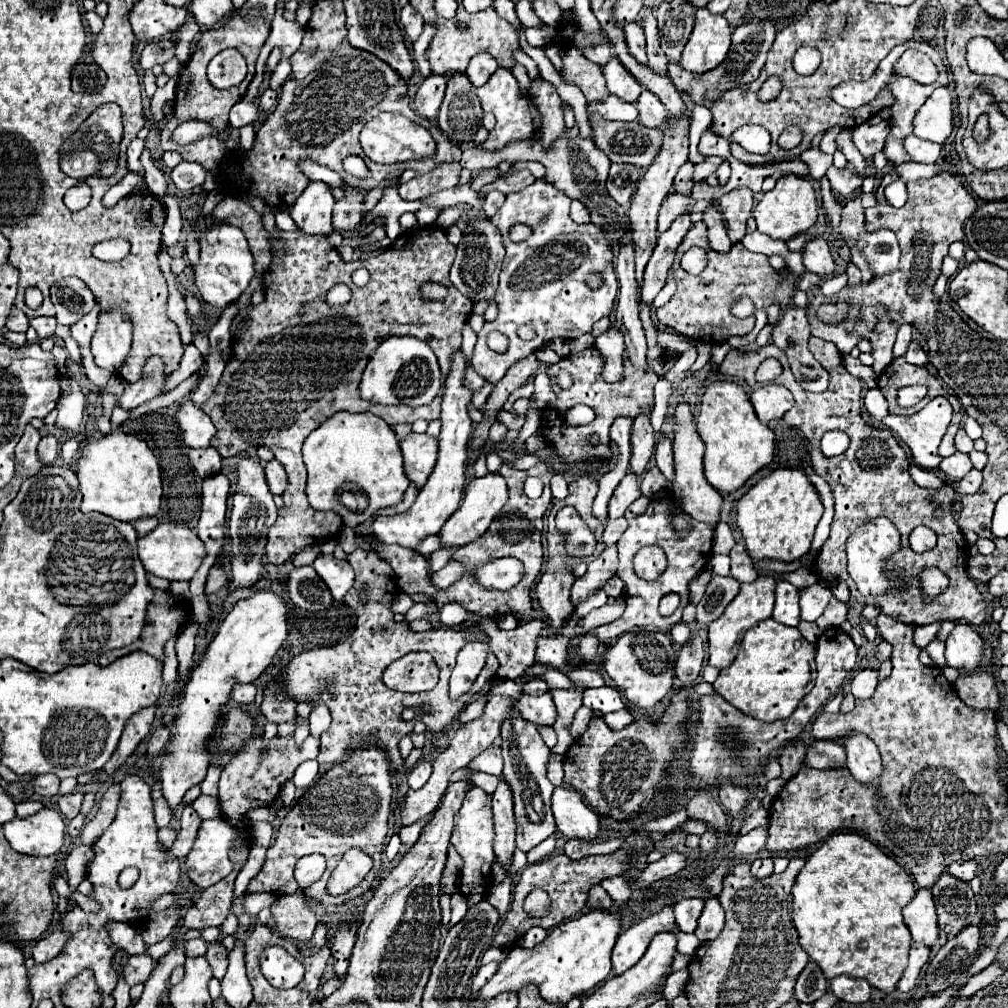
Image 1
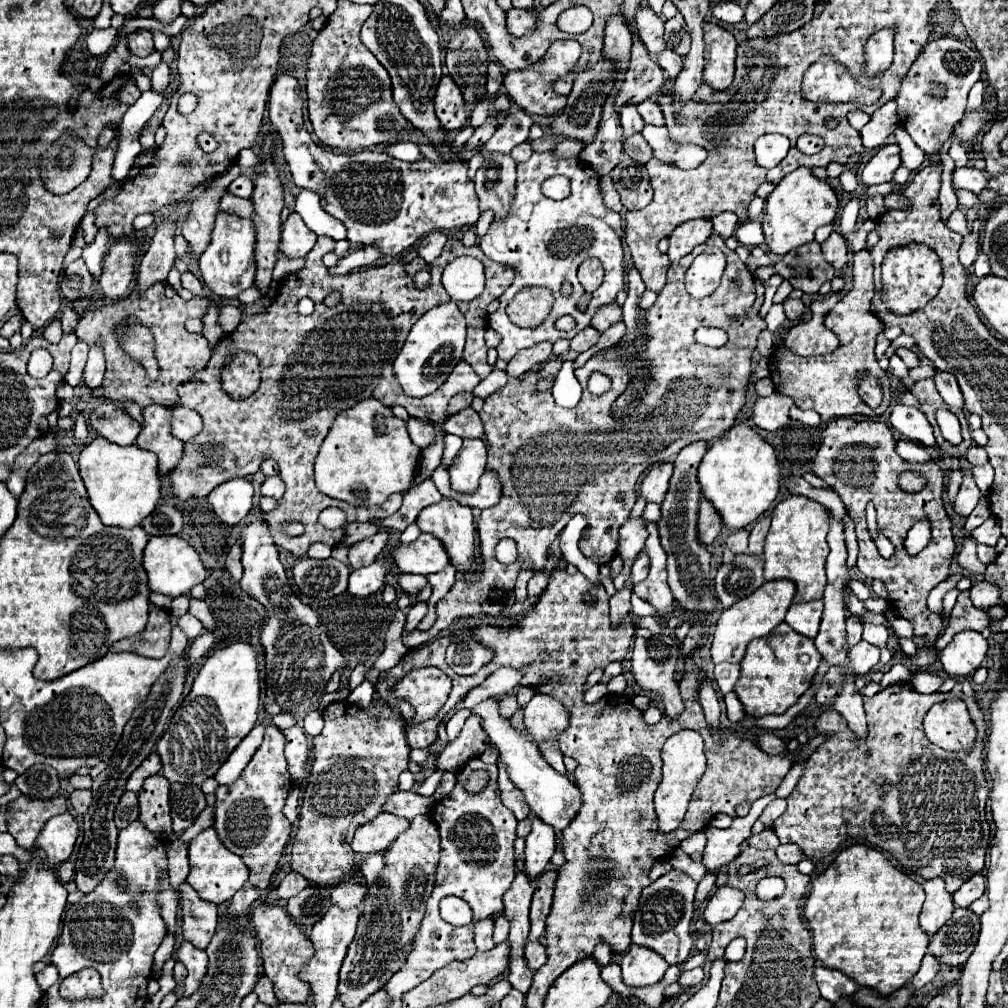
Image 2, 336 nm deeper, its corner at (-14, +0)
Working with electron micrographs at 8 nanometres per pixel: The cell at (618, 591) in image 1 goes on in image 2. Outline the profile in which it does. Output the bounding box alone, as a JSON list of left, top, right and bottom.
[632,551,650,583]

